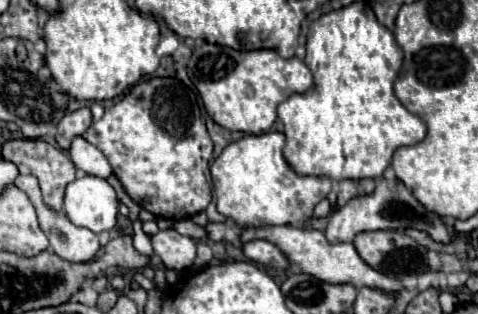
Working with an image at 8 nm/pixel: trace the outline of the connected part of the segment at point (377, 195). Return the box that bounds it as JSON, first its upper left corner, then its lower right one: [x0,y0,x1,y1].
[324,180,454,244]

